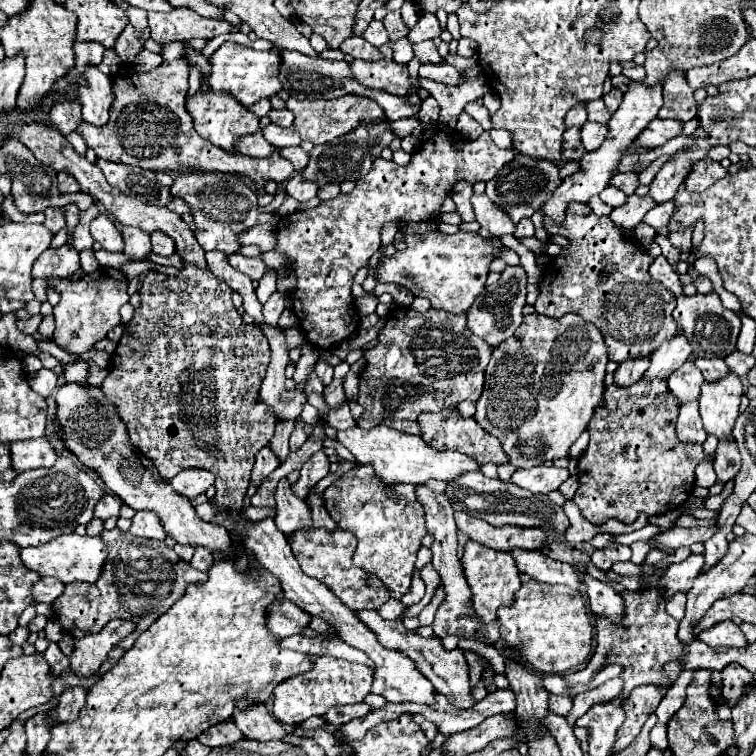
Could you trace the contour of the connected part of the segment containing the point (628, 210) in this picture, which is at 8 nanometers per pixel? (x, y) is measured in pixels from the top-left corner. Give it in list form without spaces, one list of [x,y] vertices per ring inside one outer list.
[[[633,194],[627,198],[627,202],[623,206],[613,208],[609,218],[613,220],[615,226],[625,228],[625,230],[633,230],[653,206],[655,206],[655,202],[649,196],[639,198],[637,194]]]

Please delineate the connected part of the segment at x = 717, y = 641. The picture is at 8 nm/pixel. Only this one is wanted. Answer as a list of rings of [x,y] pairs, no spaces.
[[[733,620],[721,622],[719,626],[713,626],[711,630],[703,630],[703,634],[699,634],[699,640],[711,648],[717,648],[717,646],[743,648],[743,646],[747,646],[747,640],[743,638],[739,626],[735,626]]]

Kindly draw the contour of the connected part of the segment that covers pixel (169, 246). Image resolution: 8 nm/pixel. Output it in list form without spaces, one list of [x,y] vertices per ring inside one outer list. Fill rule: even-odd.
[[[153,232],[151,244],[153,244],[153,252],[159,256],[173,256],[175,254],[175,246],[173,246],[175,242],[163,232]]]

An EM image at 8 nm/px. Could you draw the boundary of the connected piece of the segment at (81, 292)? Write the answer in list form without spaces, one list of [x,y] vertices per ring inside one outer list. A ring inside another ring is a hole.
[[[99,268],[93,274],[85,274],[77,282],[69,282],[65,278],[51,278],[49,286],[53,286],[61,294],[59,304],[53,308],[57,324],[53,340],[71,354],[83,354],[93,350],[95,344],[103,340],[111,328],[121,324],[119,308],[129,302],[127,278],[121,270],[115,268]]]

